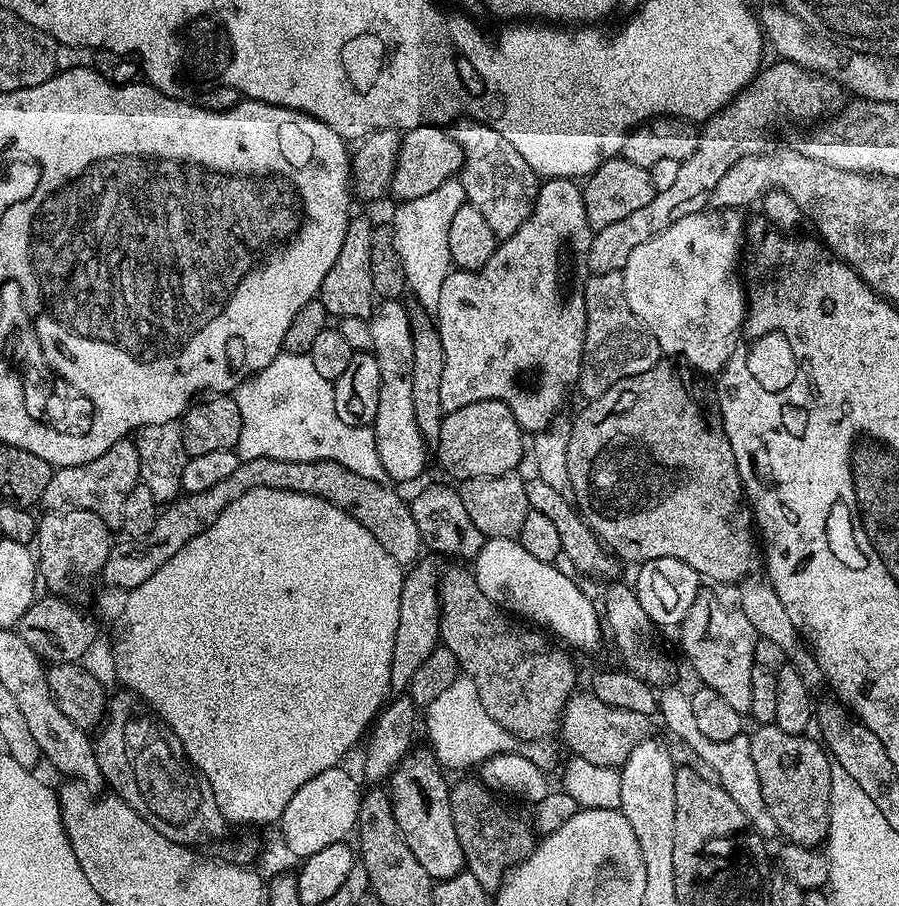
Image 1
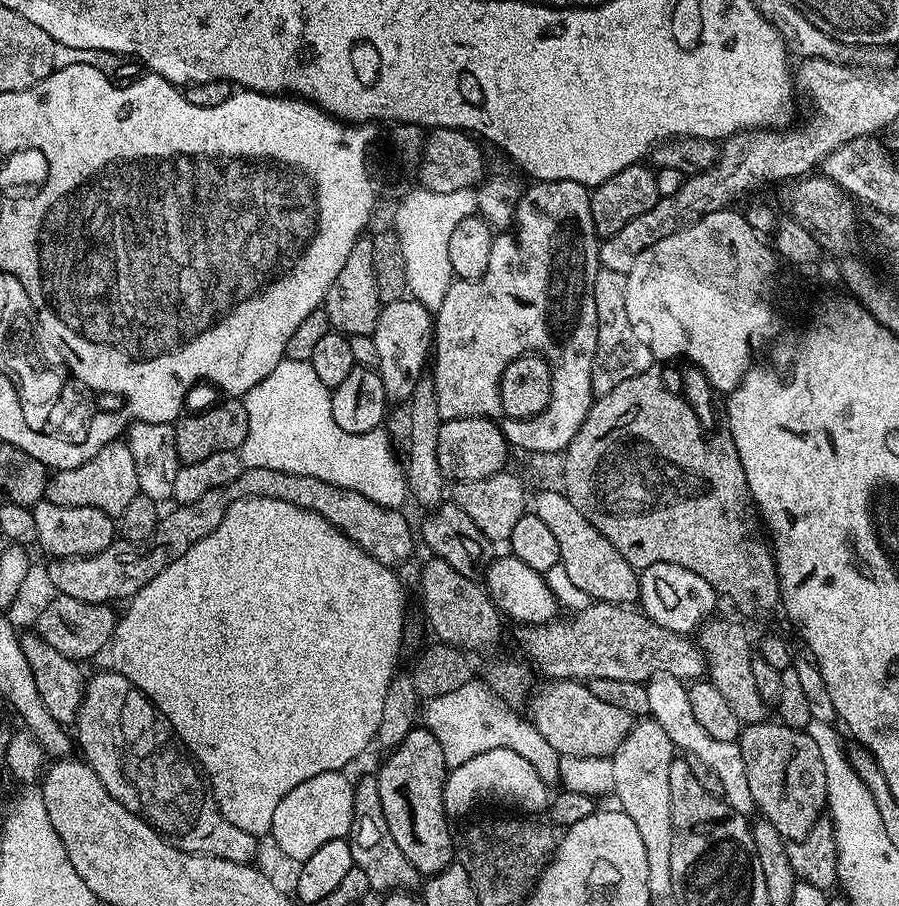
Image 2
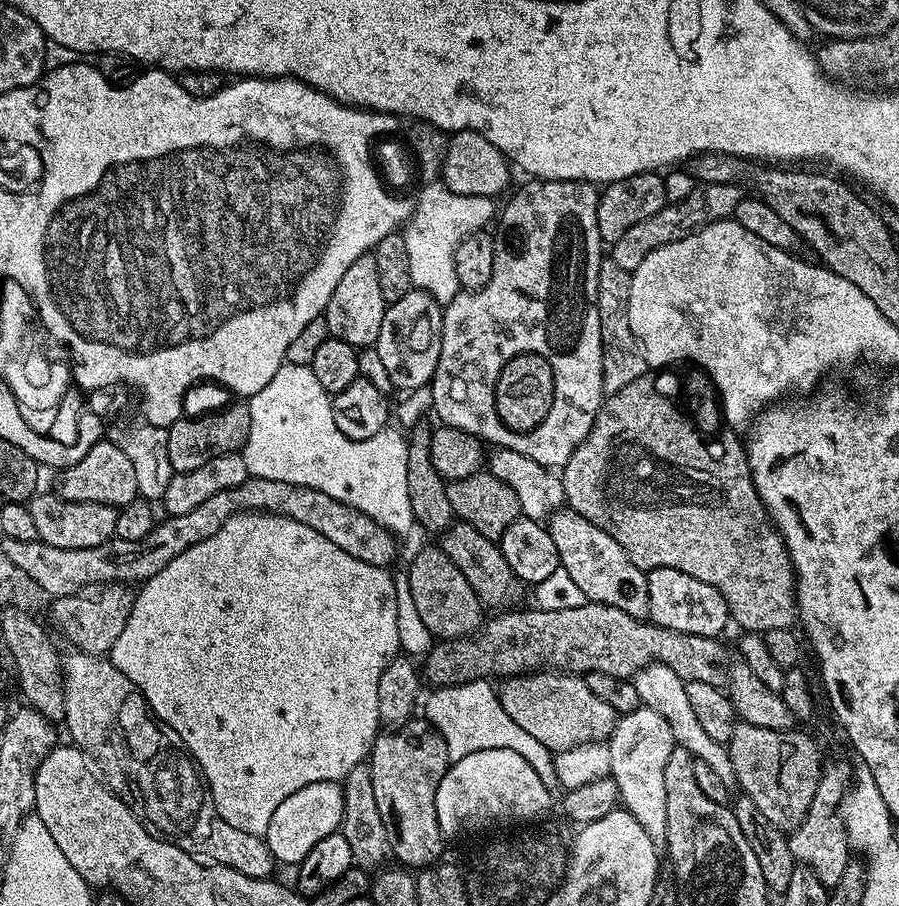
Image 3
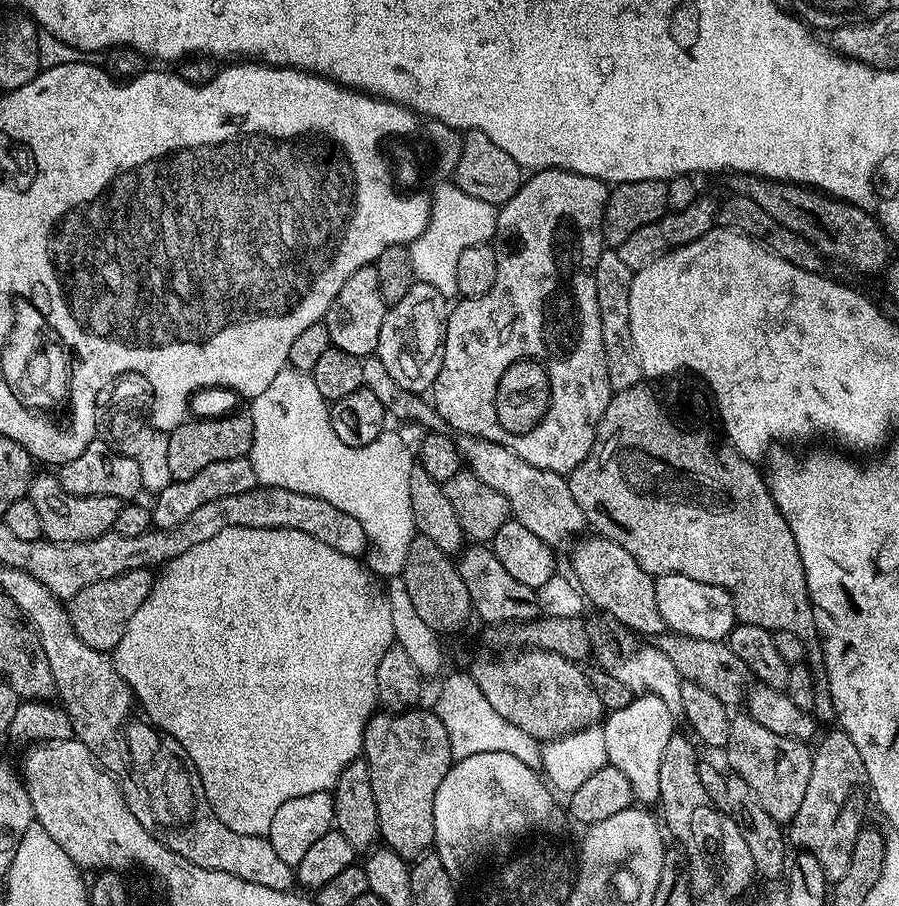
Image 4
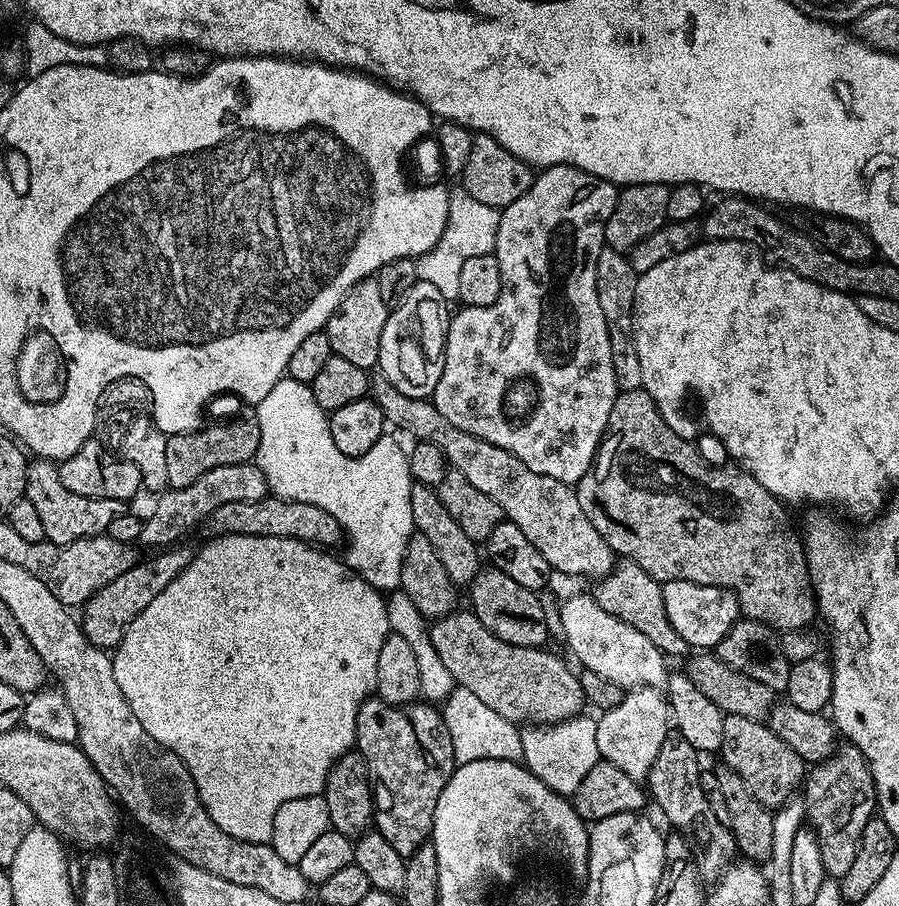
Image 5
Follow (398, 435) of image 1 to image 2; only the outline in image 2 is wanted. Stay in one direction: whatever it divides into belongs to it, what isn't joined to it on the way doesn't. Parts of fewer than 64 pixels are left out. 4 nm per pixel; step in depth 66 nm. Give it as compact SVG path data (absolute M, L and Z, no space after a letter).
M405 298L384 304L378 314L376 328L372 331L374 345L378 346L378 371L382 386L393 401L407 401L414 386L425 375L424 363L429 363L434 348L434 316L426 306Z

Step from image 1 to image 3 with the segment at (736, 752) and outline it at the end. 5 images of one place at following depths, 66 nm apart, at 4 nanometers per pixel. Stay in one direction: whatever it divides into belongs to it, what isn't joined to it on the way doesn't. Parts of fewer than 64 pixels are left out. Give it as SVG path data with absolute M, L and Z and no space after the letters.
M648 664L632 677L632 681L638 690L641 705L653 708L658 714L662 714L662 718L666 718L677 745L685 748L693 758L706 762L726 785L735 785L736 774L732 769L727 747L714 742L714 738L710 738L710 734L702 730L698 718L694 715L694 710L690 707L690 698L686 698L686 681L678 678L678 674L674 674L674 670L670 670L670 666L665 664Z

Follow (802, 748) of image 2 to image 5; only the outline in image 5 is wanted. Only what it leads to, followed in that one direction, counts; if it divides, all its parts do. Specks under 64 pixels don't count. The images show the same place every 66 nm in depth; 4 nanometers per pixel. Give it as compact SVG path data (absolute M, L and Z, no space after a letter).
M725 715L719 755L723 763L744 779L754 798L758 798L758 802L762 802L769 810L775 810L786 803L806 776L805 761L794 754L786 742L782 742L782 738L778 738L778 734L774 734L767 723L750 718Z

